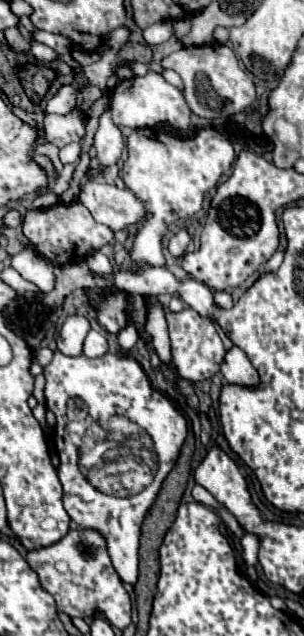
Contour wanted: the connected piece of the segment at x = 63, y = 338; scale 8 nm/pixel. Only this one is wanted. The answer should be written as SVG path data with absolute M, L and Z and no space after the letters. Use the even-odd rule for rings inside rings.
M70 316L64 320L62 330L56 338L58 350L66 356L82 356L82 344L90 330L90 324L84 316Z

